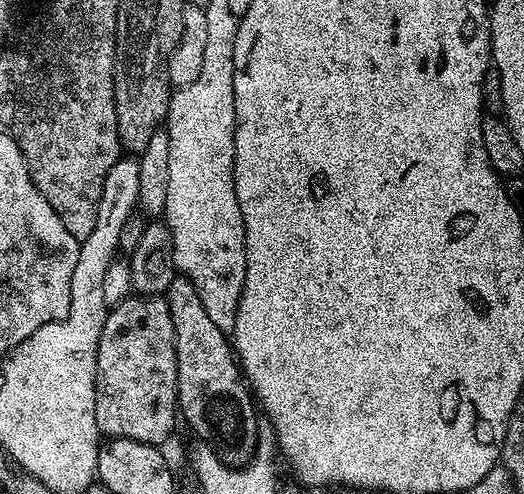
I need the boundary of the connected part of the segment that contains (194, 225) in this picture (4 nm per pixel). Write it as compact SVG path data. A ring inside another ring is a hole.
M212 18L206 22L206 38L212 38L212 46L220 46L224 54L202 56L202 72L195 80L190 80L183 88L171 91L176 99L176 118L172 122L212 122L212 126L172 126L169 138L170 164L169 179L166 187L166 202L162 215L170 228L172 255L177 271L189 278L198 288L198 296L210 320L220 330L230 332L234 328L236 309L240 303L242 288L246 278L246 244L244 243L244 221L242 208L238 208L238 196L234 192L232 161L234 160L234 62L228 62L228 46L232 43L232 19Z

